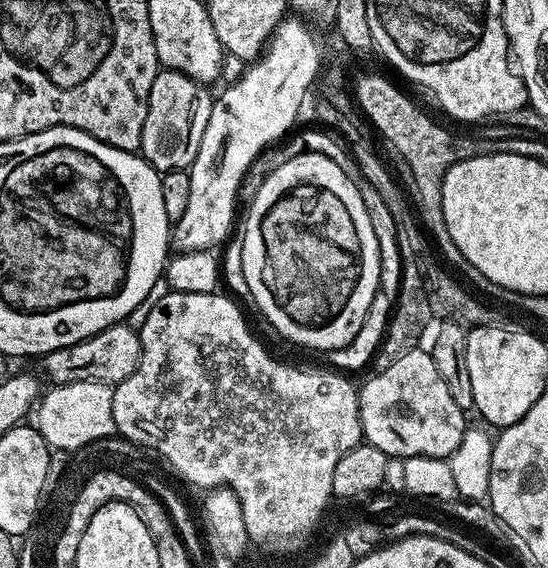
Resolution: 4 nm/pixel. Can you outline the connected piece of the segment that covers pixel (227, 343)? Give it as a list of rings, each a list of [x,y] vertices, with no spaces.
[[[167,290],[165,294],[162,296],[159,294],[149,304],[150,312],[143,317],[142,327],[137,328],[142,356],[136,369],[128,377],[124,377],[124,381],[113,384],[112,417],[115,432],[143,449],[150,451],[152,449],[156,454],[163,455],[167,459],[168,467],[182,471],[178,479],[185,481],[191,488],[232,488],[240,501],[240,509],[244,509],[244,525],[251,540],[290,539],[293,535],[302,535],[305,531],[312,530],[321,521],[322,514],[325,513],[326,506],[334,495],[332,472],[336,470],[336,461],[340,461],[340,457],[344,457],[348,449],[363,442],[358,408],[358,387],[350,384],[345,374],[334,369],[317,371],[314,367],[293,367],[290,363],[281,363],[280,360],[273,359],[266,352],[265,345],[250,332],[250,327],[242,316],[243,308],[229,294],[180,293],[171,290]]]

